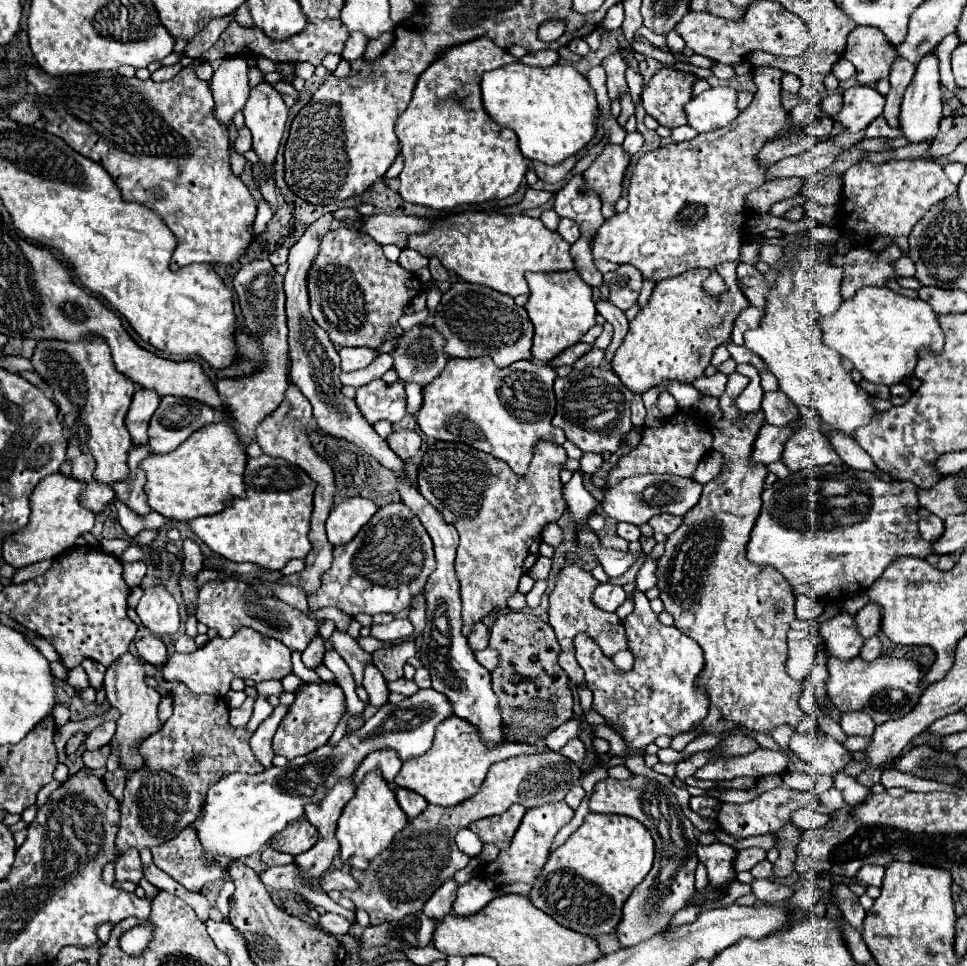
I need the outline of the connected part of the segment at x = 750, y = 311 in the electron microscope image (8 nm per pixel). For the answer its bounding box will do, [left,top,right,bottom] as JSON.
[732,308,764,344]

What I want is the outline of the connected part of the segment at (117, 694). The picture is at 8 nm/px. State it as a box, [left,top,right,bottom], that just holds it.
[104,652,160,772]

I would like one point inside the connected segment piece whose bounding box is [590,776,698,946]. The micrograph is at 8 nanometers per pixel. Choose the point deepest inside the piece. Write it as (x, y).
(667, 888)

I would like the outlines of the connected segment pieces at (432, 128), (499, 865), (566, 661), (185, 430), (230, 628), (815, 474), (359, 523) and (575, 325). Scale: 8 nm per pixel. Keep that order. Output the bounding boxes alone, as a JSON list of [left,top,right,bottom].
[[396,38,528,210],[484,802,574,886],[548,566,626,684],[148,396,214,454],[196,578,320,652],[748,464,930,600],[326,500,378,546],[526,270,596,362]]

